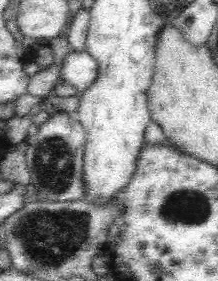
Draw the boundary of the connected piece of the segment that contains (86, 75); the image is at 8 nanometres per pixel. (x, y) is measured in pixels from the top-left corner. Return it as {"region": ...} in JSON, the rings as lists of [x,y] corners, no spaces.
{"region":[[[68,52],[61,67],[60,78],[75,87],[77,92],[86,91],[99,76],[96,59],[86,52]]]}

